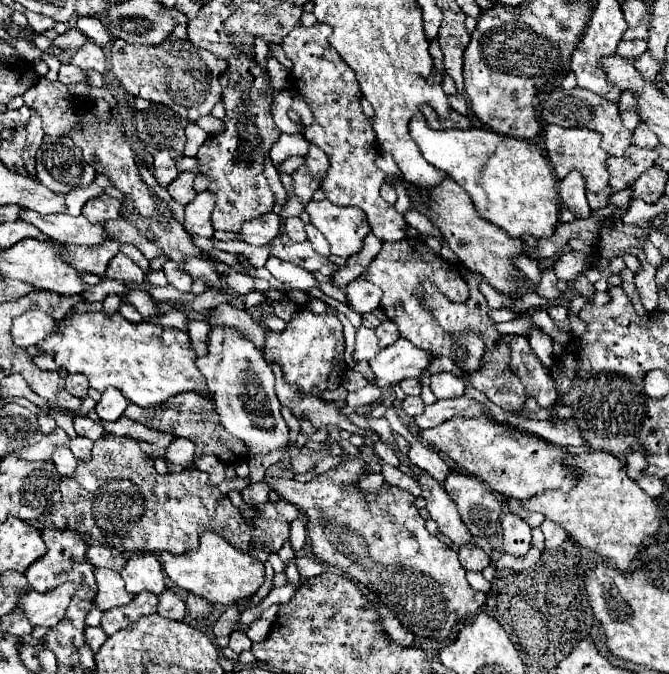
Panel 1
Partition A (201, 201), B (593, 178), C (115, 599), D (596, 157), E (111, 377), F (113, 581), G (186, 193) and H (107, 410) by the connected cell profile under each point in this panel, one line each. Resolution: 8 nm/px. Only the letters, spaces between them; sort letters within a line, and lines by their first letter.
A
B D
C F
E
G
H

